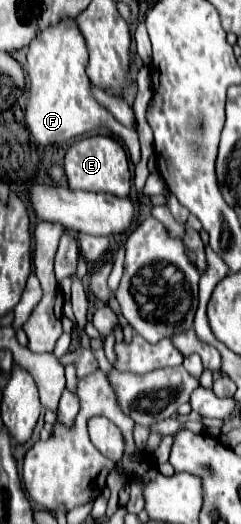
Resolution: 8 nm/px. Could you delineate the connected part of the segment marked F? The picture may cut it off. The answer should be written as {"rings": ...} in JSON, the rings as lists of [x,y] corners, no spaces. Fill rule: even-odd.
{"rings":[[[64,17],[52,29],[40,31],[28,47],[28,65],[26,75],[30,83],[30,101],[26,105],[26,127],[32,133],[32,139],[38,145],[66,143],[78,135],[108,129],[120,137],[132,157],[132,163],[140,163],[140,143],[134,129],[124,127],[114,119],[114,115],[102,107],[90,89],[90,79],[86,75],[88,67],[88,49],[86,41],[76,25],[76,19]]]}

